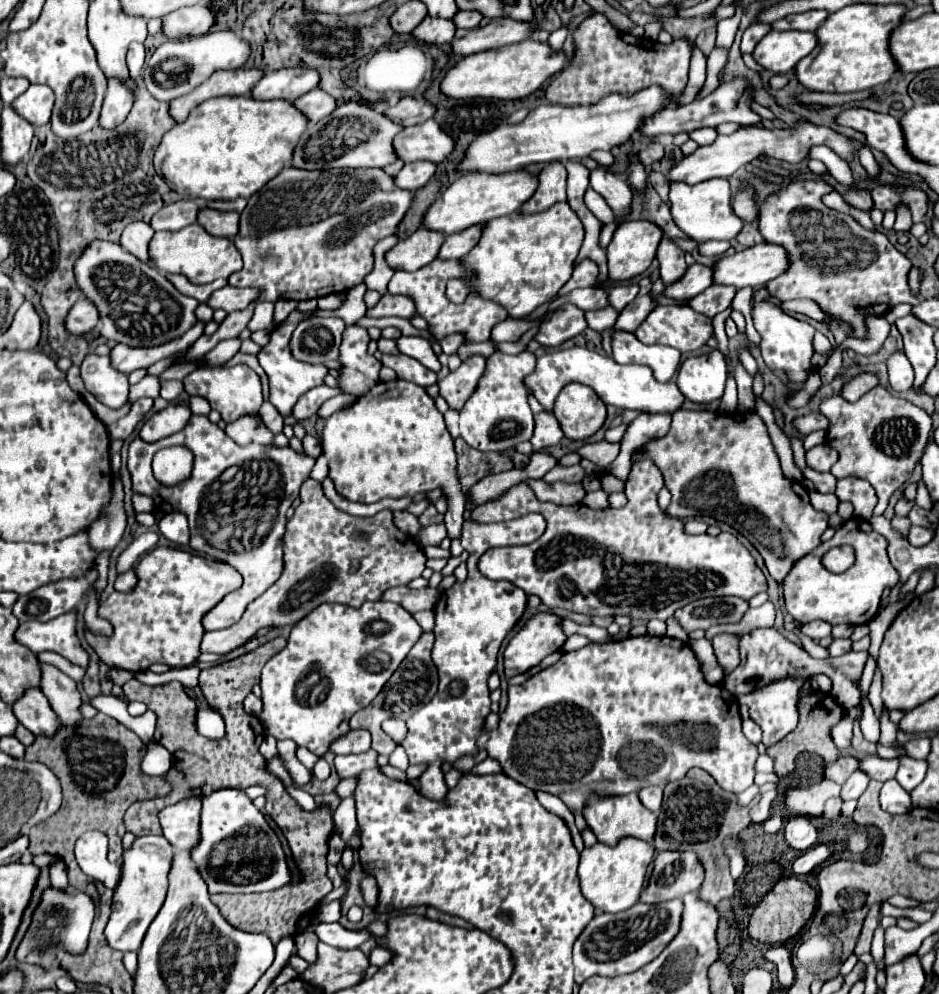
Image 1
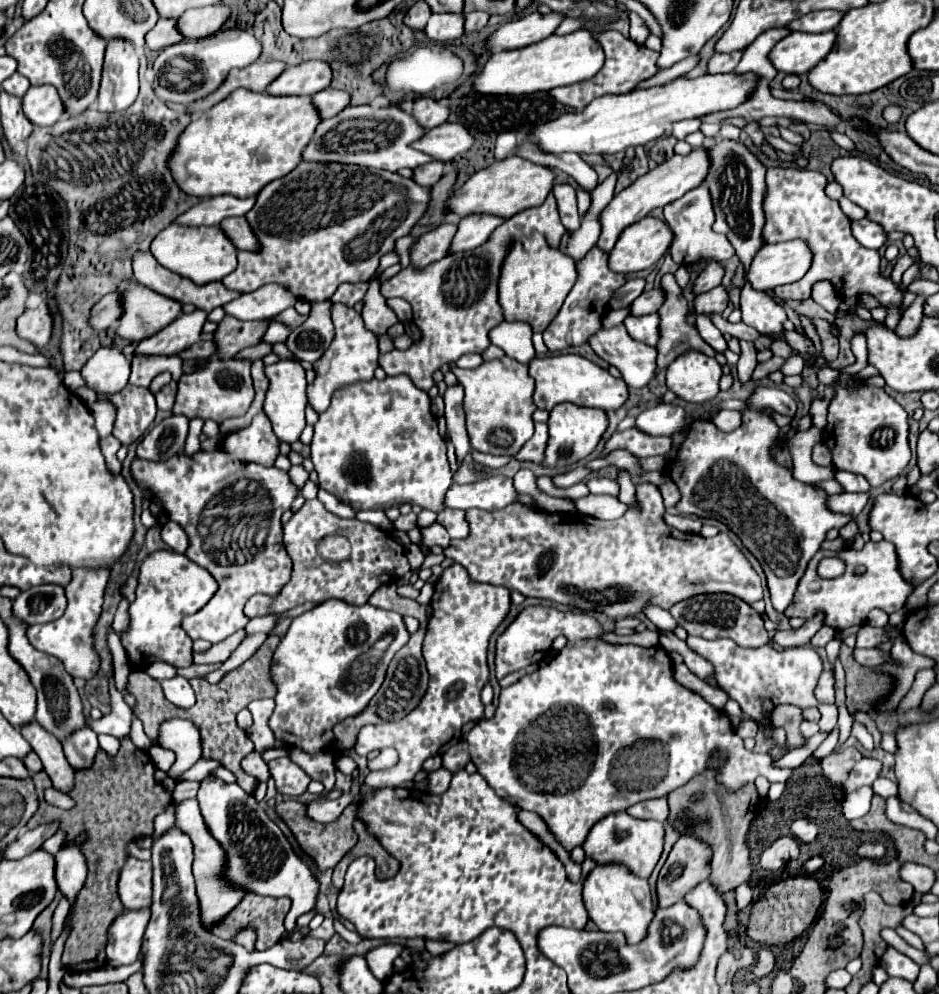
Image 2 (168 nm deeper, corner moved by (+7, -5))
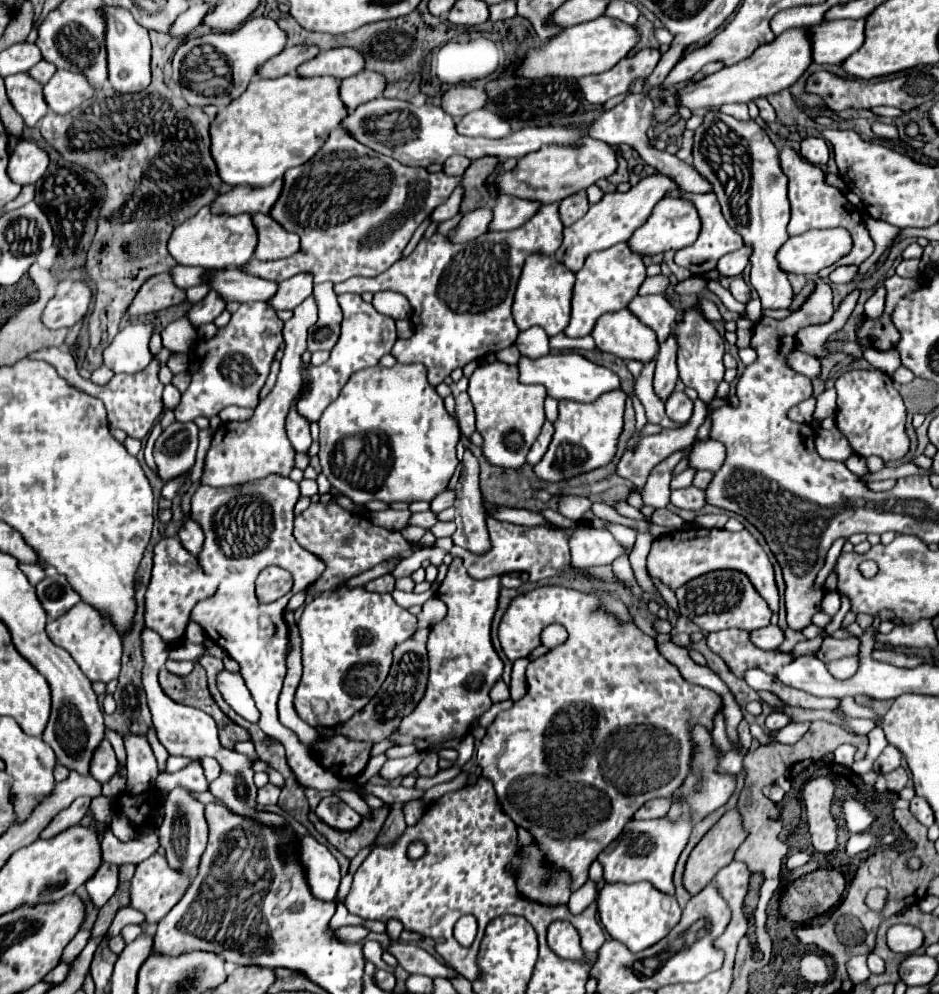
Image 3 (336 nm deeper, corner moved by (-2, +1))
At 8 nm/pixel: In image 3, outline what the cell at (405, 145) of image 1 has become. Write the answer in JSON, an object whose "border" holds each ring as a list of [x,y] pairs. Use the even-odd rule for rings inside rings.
{"border":[[[475,110],[471,114],[465,114],[457,124],[455,124],[457,132],[461,136],[483,136],[483,138],[505,138],[511,128],[509,122],[499,118],[497,114],[491,114],[489,110]]]}

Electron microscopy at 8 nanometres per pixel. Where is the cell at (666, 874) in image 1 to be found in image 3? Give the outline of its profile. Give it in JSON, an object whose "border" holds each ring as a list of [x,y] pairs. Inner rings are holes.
{"border":[[[729,810],[725,812],[717,824],[697,842],[697,846],[691,850],[687,862],[685,862],[685,870],[683,870],[683,886],[685,890],[695,896],[697,892],[701,892],[711,880],[713,876],[723,868],[727,866],[731,860],[733,860],[733,854],[735,850],[739,848],[739,844],[745,840],[745,830],[741,826],[741,818],[739,818],[739,812],[737,810]]]}

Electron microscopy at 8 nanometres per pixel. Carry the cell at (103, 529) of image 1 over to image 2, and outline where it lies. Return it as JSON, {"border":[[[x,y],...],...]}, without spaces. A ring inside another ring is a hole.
{"border":[[[76,568],[72,572],[72,582],[66,586],[66,598],[68,606],[62,618],[52,620],[50,624],[42,626],[30,626],[28,628],[28,640],[30,644],[46,652],[50,656],[56,656],[62,660],[66,672],[74,678],[84,678],[90,680],[98,668],[100,668],[100,654],[94,650],[94,626],[102,614],[102,604],[104,604],[104,588],[108,582],[108,568]]]}

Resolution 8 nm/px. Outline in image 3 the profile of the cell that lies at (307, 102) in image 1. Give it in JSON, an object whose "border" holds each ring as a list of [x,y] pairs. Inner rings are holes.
{"border":[[[359,72],[341,80],[339,84],[339,96],[347,110],[355,110],[357,106],[381,96],[381,90],[383,78],[379,78],[379,74],[375,72]]]}

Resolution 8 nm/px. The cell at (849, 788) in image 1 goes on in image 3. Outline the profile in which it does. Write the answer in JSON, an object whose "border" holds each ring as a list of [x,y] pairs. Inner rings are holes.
{"border":[[[887,746],[881,754],[879,754],[879,758],[875,760],[875,764],[873,764],[873,772],[877,772],[877,774],[887,774],[887,772],[891,772],[891,770],[895,770],[895,768],[899,768],[901,766],[901,754],[899,754],[899,750],[895,748],[895,746]]]}

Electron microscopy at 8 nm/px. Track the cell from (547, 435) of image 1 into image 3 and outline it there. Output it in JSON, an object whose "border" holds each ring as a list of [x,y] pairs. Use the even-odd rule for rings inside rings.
{"border":[[[547,420],[547,422],[543,424],[543,430],[541,430],[539,438],[535,440],[535,444],[531,446],[531,450],[529,450],[529,454],[527,454],[527,462],[529,462],[529,464],[537,464],[537,462],[543,458],[543,454],[547,452],[547,446],[549,446],[549,442],[551,442],[551,436],[553,436],[553,424]]]}

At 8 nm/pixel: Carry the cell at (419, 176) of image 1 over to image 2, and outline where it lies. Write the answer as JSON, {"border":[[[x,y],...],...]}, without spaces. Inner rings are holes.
{"border":[[[428,162],[424,166],[418,166],[414,170],[414,180],[420,184],[420,186],[434,186],[442,176],[444,176],[444,168],[446,164],[444,162]]]}

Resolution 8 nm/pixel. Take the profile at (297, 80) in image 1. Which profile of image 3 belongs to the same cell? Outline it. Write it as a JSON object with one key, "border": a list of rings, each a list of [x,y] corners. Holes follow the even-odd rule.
{"border":[[[333,48],[327,52],[319,52],[315,58],[303,62],[297,68],[297,76],[313,78],[313,76],[333,76],[337,80],[349,78],[363,70],[363,60],[357,50],[351,48]]]}

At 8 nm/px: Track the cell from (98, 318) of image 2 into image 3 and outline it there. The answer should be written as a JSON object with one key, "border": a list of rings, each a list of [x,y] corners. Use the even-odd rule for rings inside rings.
{"border":[[[167,272],[151,276],[135,294],[133,302],[127,308],[129,316],[141,316],[149,312],[159,312],[163,308],[169,308],[173,304],[181,304],[185,300],[185,290],[177,290],[177,286],[171,282],[171,276]]]}

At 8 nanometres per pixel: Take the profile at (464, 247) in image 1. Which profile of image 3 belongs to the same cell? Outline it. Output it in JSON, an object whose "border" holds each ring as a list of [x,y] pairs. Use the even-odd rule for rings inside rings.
{"border":[[[499,194],[495,198],[489,232],[521,226],[523,222],[527,222],[527,218],[531,218],[531,214],[535,214],[535,210],[539,210],[539,206],[539,202],[523,202],[521,198],[509,198],[505,194]]]}

